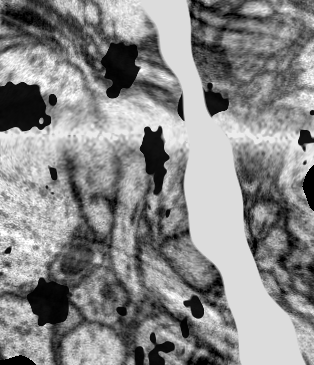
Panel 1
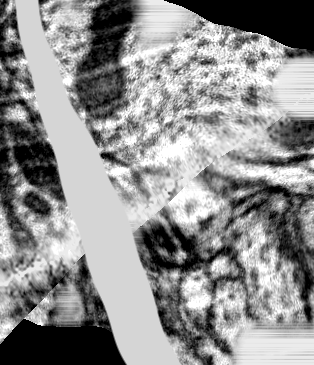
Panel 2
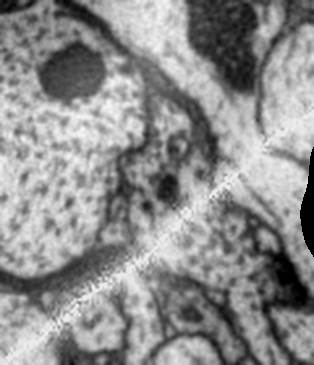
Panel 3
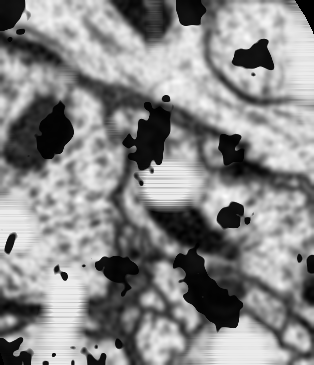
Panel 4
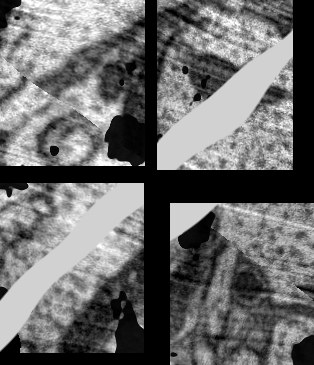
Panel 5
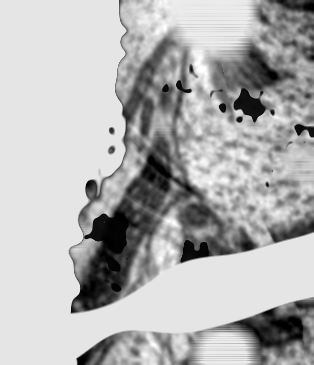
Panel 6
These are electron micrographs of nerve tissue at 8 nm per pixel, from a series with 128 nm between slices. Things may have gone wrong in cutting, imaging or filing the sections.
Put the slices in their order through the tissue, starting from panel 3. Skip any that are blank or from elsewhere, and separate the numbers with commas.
3, 4, 6, 5, 2, 1

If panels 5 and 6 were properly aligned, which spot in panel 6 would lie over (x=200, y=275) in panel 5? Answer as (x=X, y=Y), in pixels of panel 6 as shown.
(x=145, y=210)

